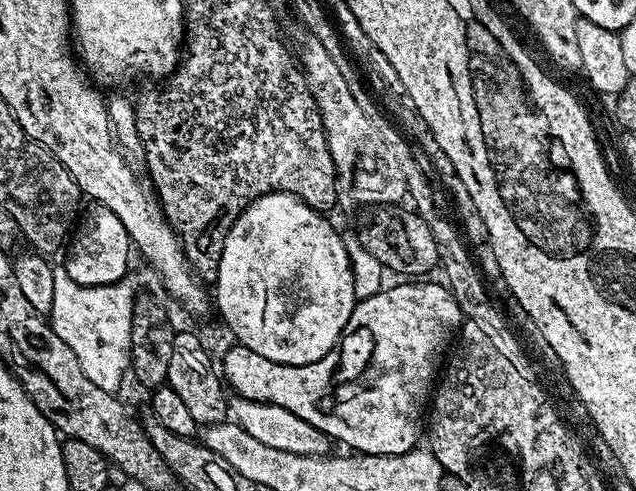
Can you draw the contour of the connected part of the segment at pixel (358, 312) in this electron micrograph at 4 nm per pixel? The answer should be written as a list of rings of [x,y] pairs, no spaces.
[[[400,281],[397,287],[385,286],[384,290],[359,300],[340,340],[326,357],[310,365],[282,365],[250,349],[232,345],[224,355],[224,371],[222,367],[227,386],[231,390],[233,387],[239,398],[290,409],[294,417],[302,417],[302,421],[314,425],[314,429],[327,435],[329,440],[336,442],[337,439],[353,452],[401,455],[413,450],[417,446],[416,438],[422,435],[422,420],[438,379],[438,368],[446,355],[444,346],[448,343],[448,334],[452,330],[453,334],[462,323],[462,314],[449,288],[424,282],[428,281]]]

